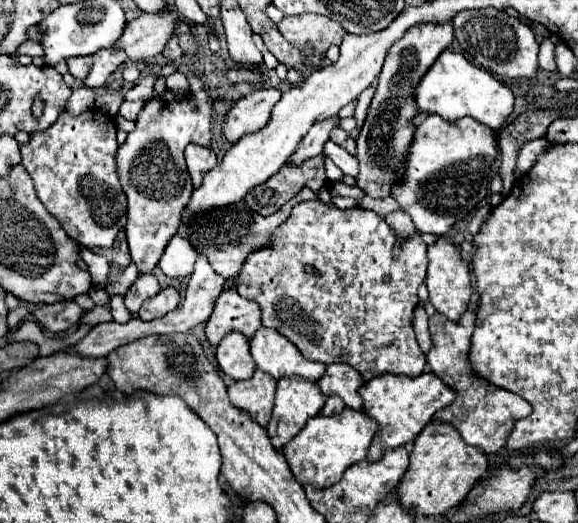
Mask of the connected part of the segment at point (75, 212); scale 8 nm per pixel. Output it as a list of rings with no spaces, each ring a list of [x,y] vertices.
[[[63,110],[59,114],[59,120],[43,130],[31,134],[31,140],[27,144],[21,144],[21,164],[31,174],[37,196],[45,204],[45,208],[61,222],[63,230],[81,246],[87,248],[111,248],[115,242],[119,230],[125,226],[127,220],[127,198],[121,190],[117,172],[115,172],[115,152],[117,152],[117,140],[115,140],[115,120],[99,110],[87,110],[79,116],[69,114]]]

